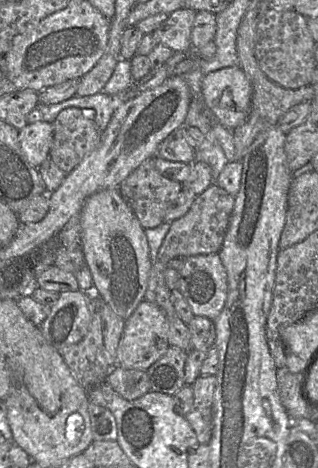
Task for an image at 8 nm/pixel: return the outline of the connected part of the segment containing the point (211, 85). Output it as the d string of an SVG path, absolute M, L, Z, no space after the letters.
M240 67L223 68L203 77L202 94L211 114L223 126L235 130L248 117L252 85Z

